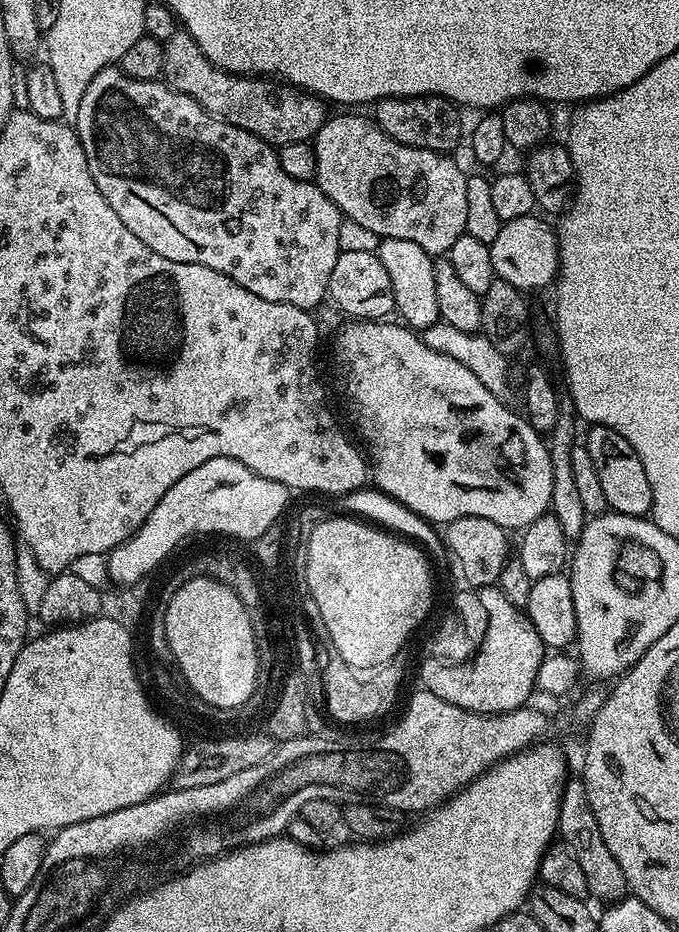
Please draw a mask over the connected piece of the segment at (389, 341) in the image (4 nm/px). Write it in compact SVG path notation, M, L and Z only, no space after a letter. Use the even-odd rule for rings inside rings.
M353 319L348 322L348 325L341 330L336 336L336 341L332 344L332 352L336 355L336 364L340 367L340 372L344 375L344 388L348 391L348 400L352 403L352 416L356 419L356 428L360 431L362 439L368 443L366 447L367 455L370 457L370 476L374 481L376 480L375 487L379 491L383 492L385 496L392 497L393 500L397 500L399 504L404 505L405 508L409 508L410 511L415 512L416 515L421 516L424 520L431 522L436 526L443 526L449 524L454 518L466 518L467 516L473 516L474 518L490 518L490 522L498 522L498 526L502 526L505 530L523 530L528 528L531 523L539 517L543 516L552 507L552 491L554 490L554 470L550 466L550 454L548 453L548 445L545 437L533 430L530 426L530 422L523 415L520 416L512 408L507 408L509 405L505 401L499 400L494 394L490 394L490 390L486 390L486 386L482 386L482 382L478 382L478 377L469 370L466 366L462 366L462 362L457 362L455 358L450 358L450 354L438 354L438 350L430 350L430 346L426 346L426 342L422 339L413 329L405 326L403 323L395 322L396 324L388 324L392 322L385 322L384 320L357 320Z

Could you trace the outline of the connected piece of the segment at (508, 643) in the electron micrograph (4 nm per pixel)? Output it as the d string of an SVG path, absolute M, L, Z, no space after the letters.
M499 586L484 588L484 604L488 604L488 612L492 612L492 624L488 624L488 640L484 640L484 652L480 652L480 660L472 664L472 668L456 668L456 672L448 672L448 668L440 668L440 664L419 665L420 680L430 694L458 706L462 710L470 710L478 714L493 716L510 710L518 710L529 703L532 692L537 691L536 679L542 666L546 649L542 638L538 638L538 630L528 621L527 615L506 598Z

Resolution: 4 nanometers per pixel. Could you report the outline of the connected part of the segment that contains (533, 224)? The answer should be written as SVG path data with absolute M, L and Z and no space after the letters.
M533 214L526 218L514 218L513 220L505 220L498 230L498 238L494 238L494 242L490 245L490 258L494 262L494 270L497 277L506 282L510 282L510 286L514 286L525 294L533 294L539 288L544 288L553 283L557 279L560 271L560 241L558 232L555 227L552 228L544 220L539 220L539 215Z

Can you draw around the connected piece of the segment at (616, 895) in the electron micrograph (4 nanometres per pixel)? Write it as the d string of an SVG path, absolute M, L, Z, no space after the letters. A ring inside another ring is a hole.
M572 778L565 783L556 826L559 839L570 850L570 854L574 854L578 867L584 873L588 896L591 899L604 900L605 905L625 899L629 895L626 874L622 874L622 866L618 866L618 861L614 854L610 854L610 849L602 838L602 830L598 830L598 818L594 818L594 810L590 806L583 779Z

